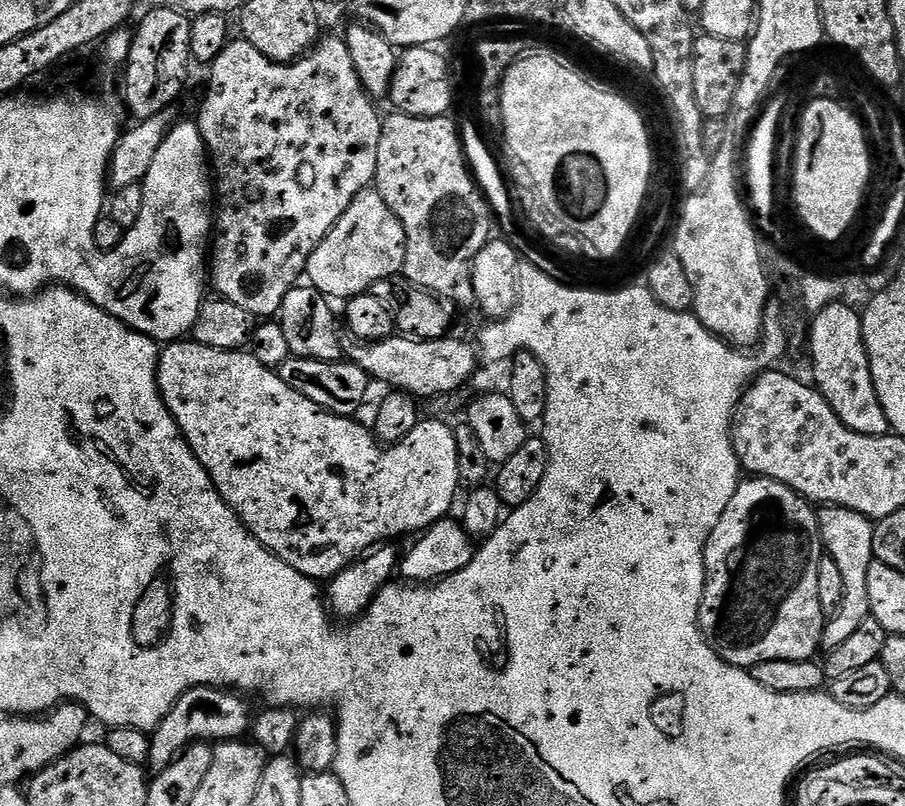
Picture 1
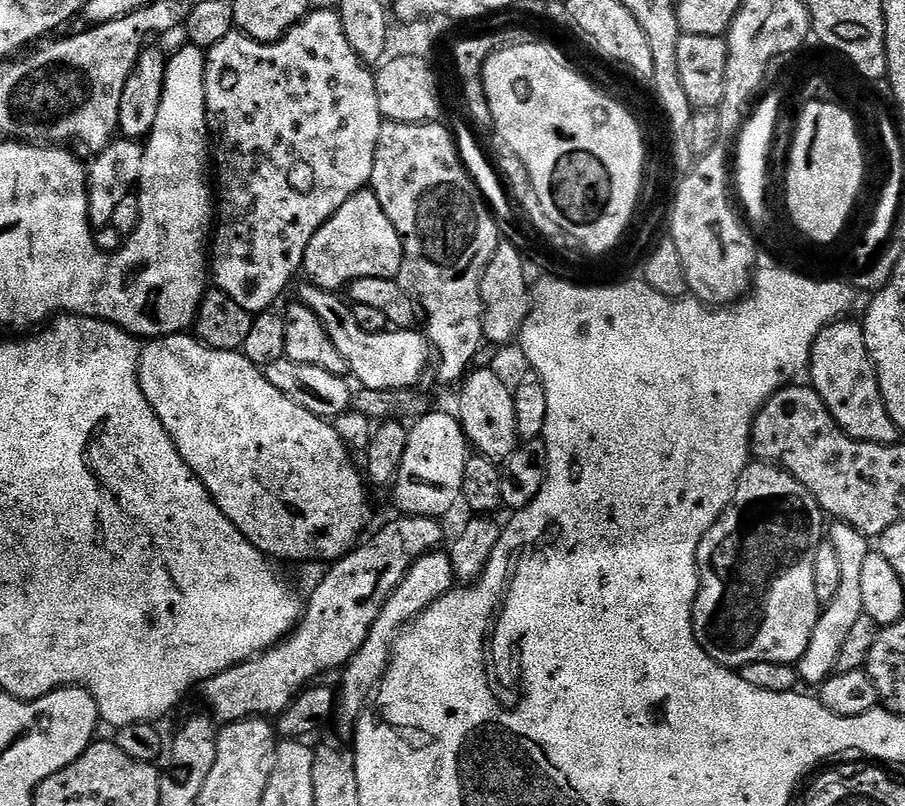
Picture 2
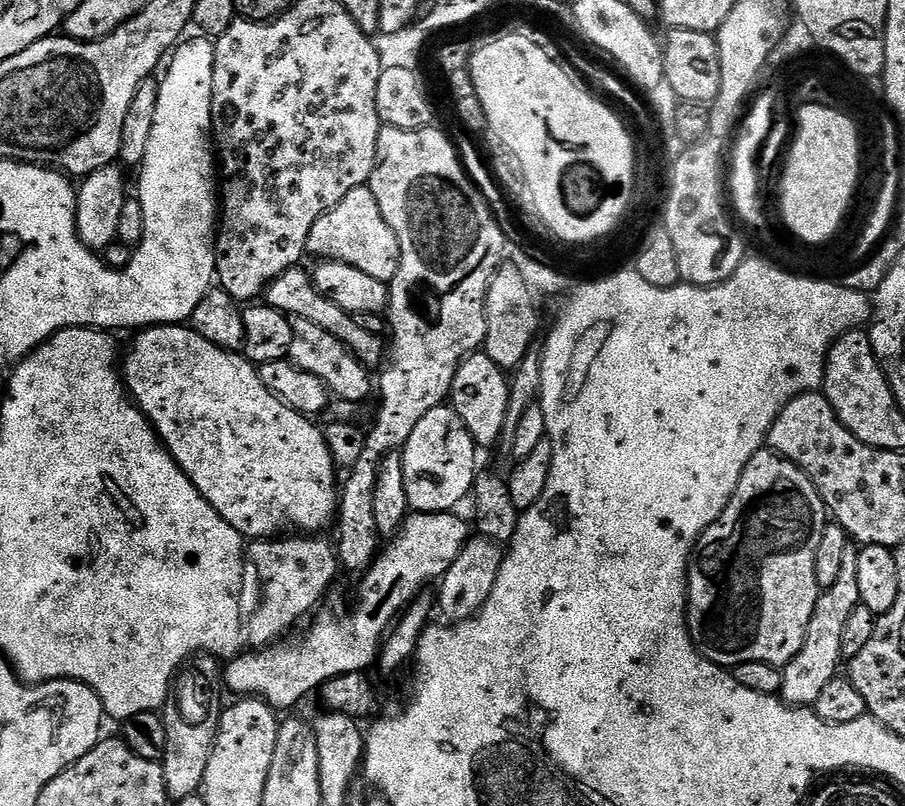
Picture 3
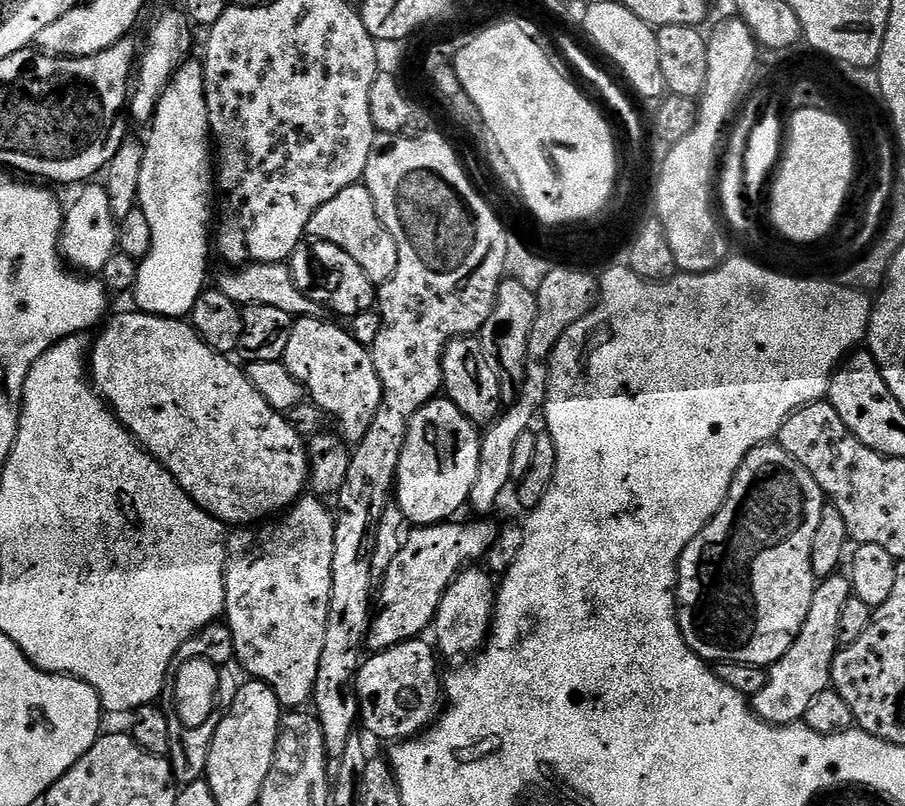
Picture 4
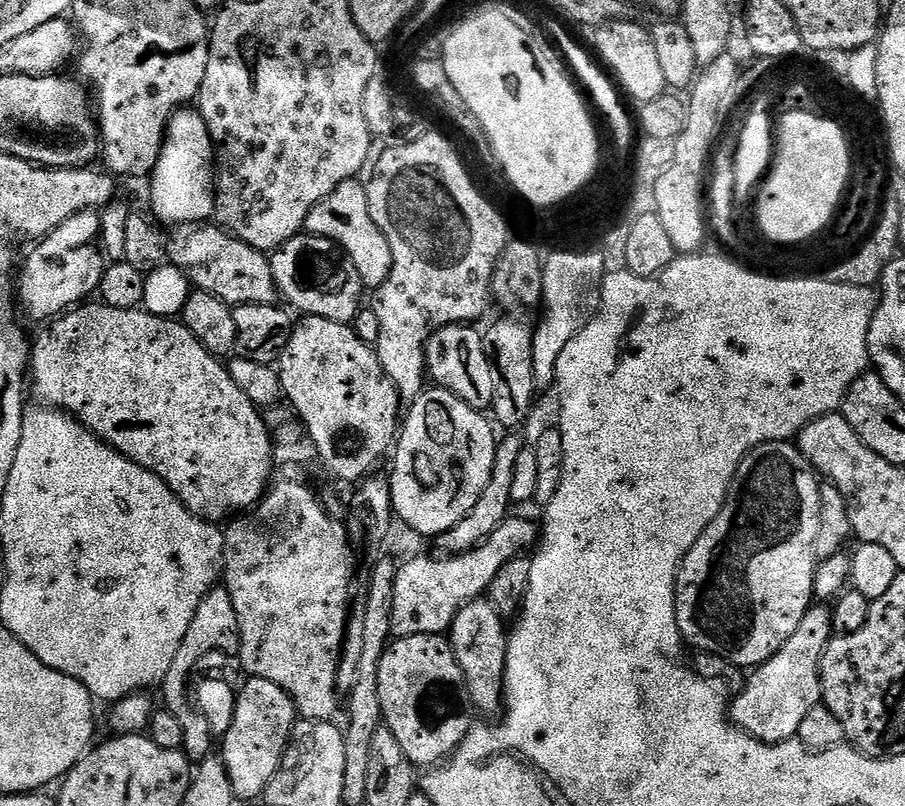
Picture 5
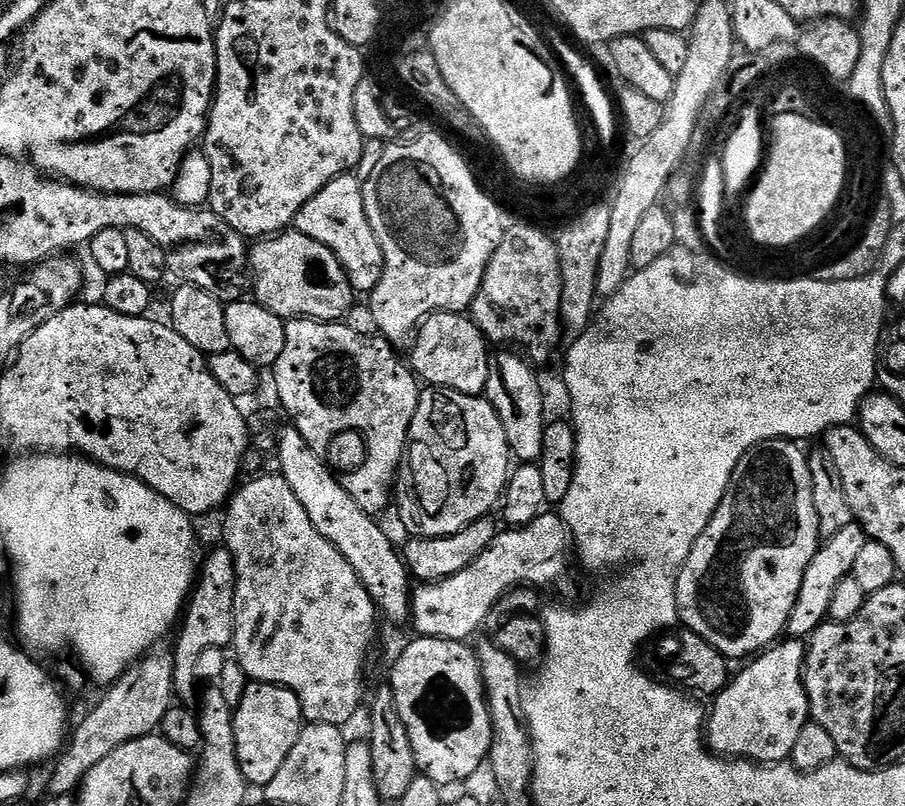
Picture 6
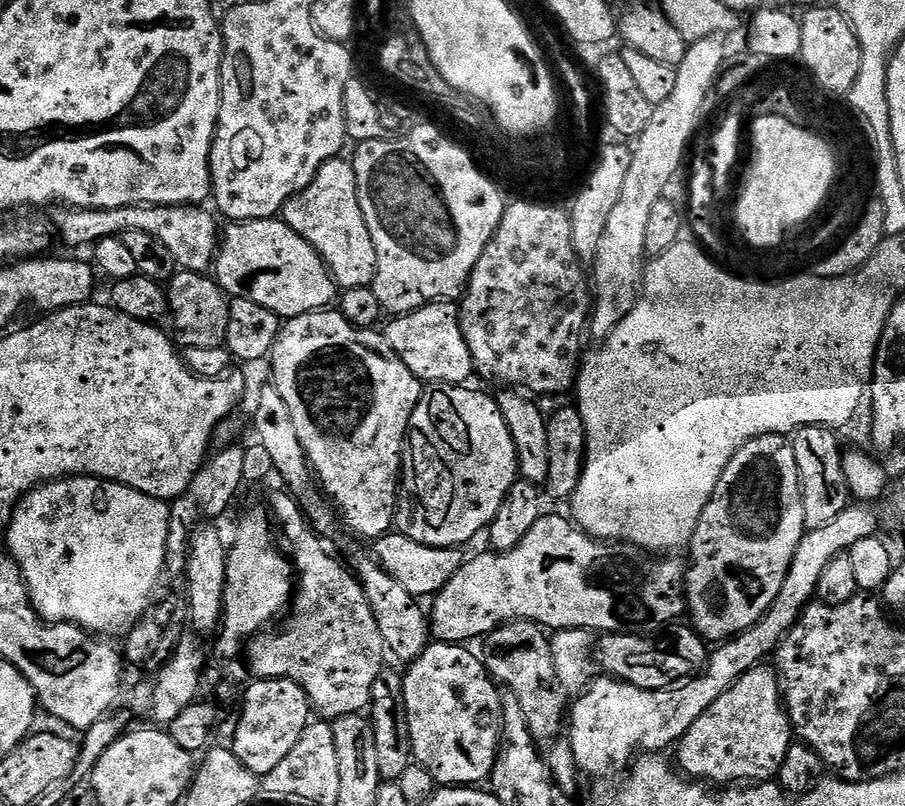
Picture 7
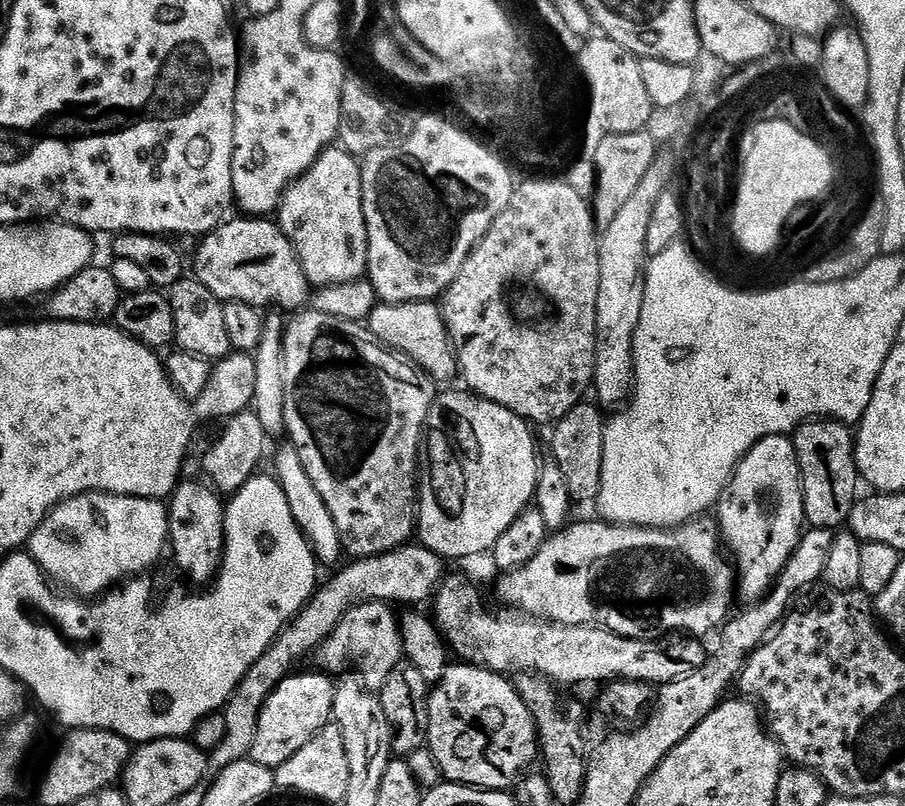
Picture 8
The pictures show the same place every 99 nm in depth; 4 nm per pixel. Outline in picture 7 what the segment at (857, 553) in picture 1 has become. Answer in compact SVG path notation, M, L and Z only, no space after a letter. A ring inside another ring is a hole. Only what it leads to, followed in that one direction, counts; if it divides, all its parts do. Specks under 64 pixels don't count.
M757 666L751 668L690 730L681 738L678 751L680 751L680 764L683 775L688 778L695 778L700 782L711 782L716 786L732 786L736 780L748 780L744 782L768 782L779 777L780 767L786 758L786 754L792 749L794 733L792 721L788 719L788 710L782 699L780 681L777 673L768 666Z

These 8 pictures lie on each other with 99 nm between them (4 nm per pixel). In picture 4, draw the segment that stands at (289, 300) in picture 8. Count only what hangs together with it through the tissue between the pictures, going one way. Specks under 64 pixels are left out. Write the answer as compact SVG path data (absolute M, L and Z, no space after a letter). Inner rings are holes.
M325 240L301 242L286 263L294 278L294 286L298 286L298 290L307 292L310 299L318 302L329 313L337 312L340 316L351 318L363 312L373 311L377 303L378 288L372 283L366 270L362 270L362 266L358 266L358 262L354 262L354 258L346 254L346 250L330 242Z

